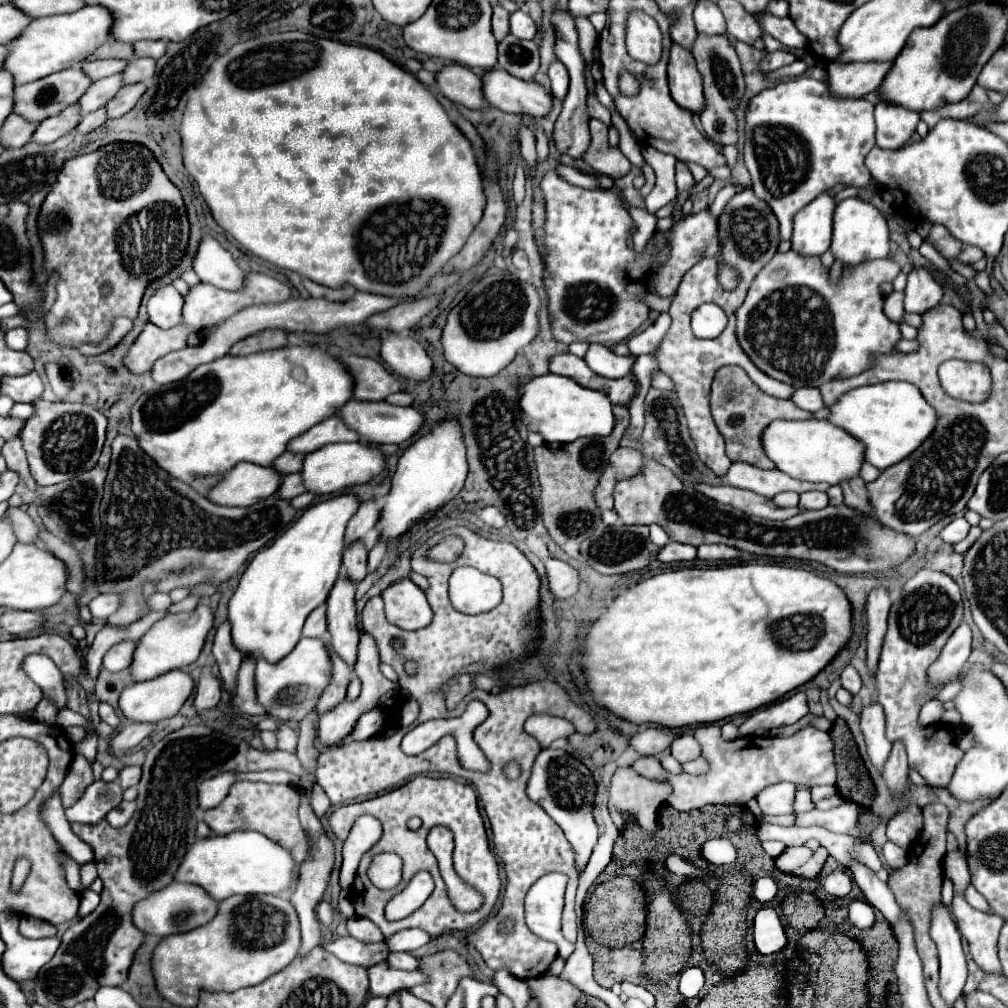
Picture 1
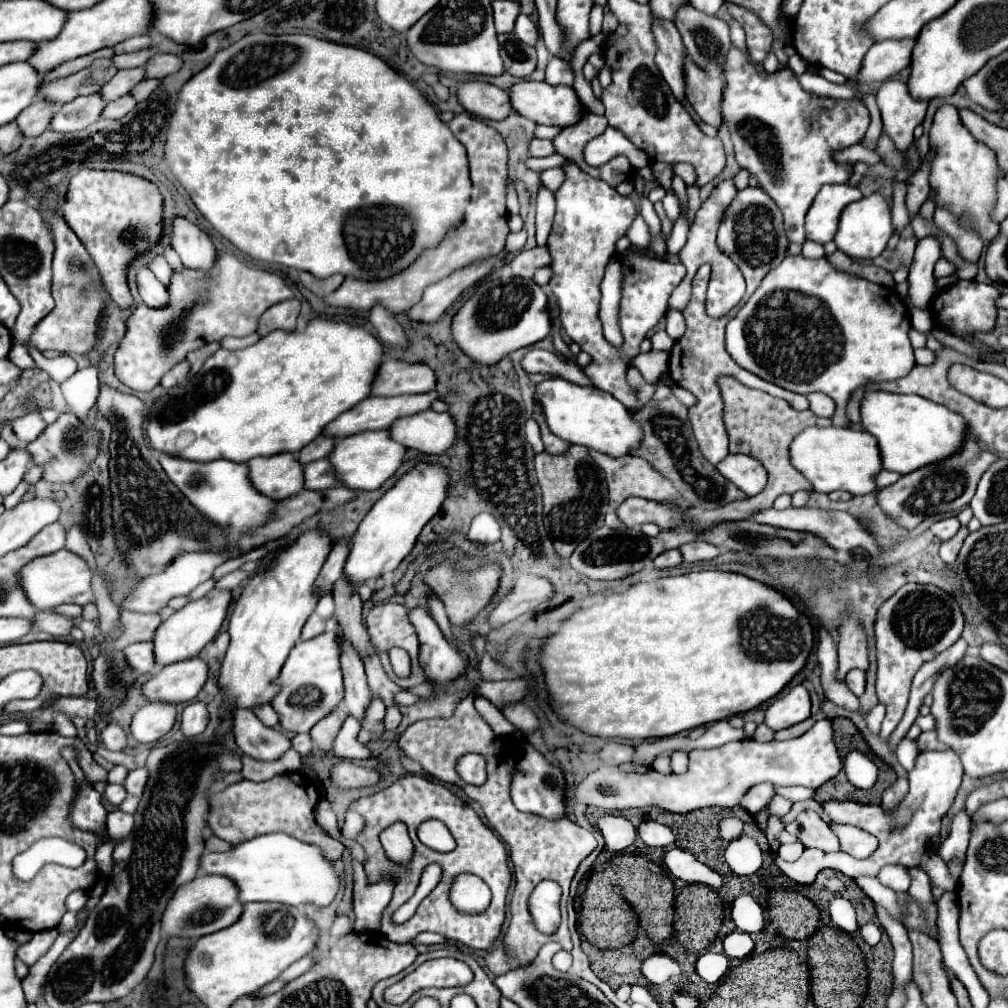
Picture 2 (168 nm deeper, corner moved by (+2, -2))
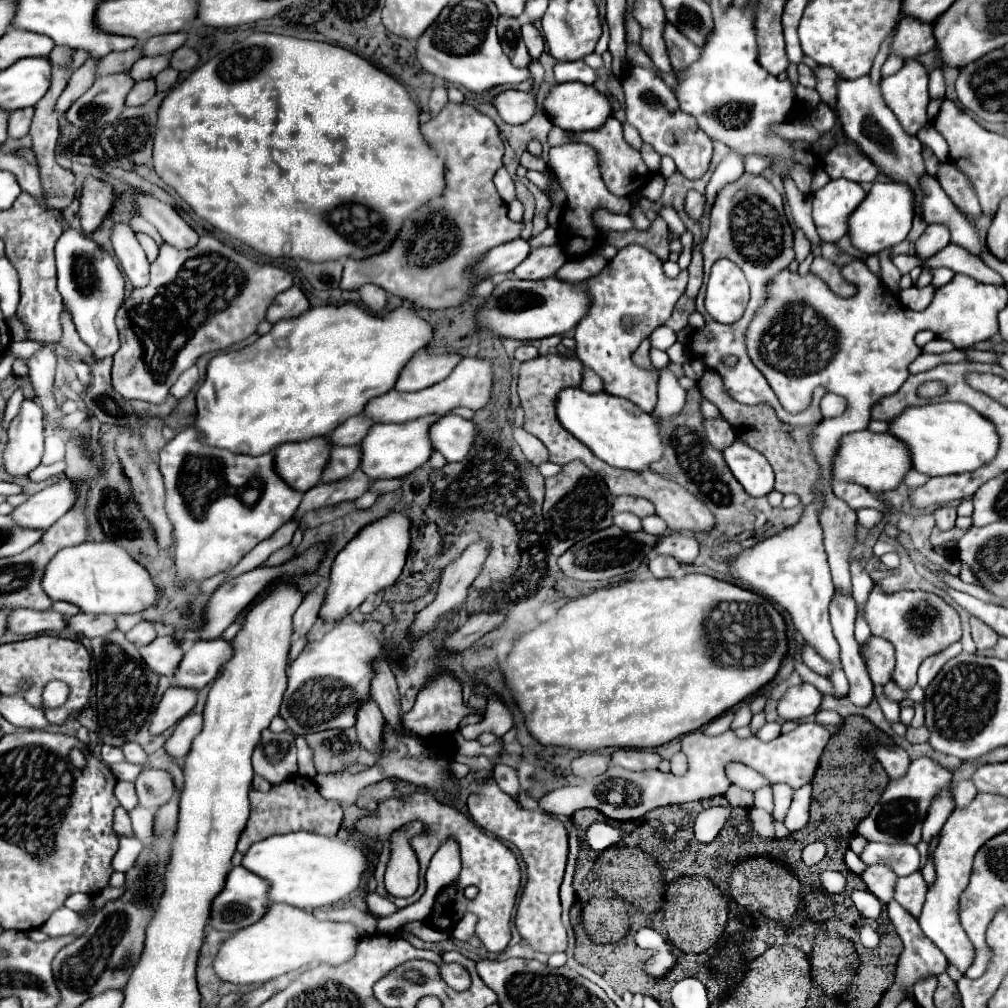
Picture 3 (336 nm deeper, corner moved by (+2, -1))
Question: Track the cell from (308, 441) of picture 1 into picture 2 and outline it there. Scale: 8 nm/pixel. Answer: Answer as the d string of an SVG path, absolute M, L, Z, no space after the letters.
M438 391L424 395L398 395L398 397L368 397L354 409L332 421L324 435L348 437L366 429L388 429L396 419L428 411L434 401L442 399Z

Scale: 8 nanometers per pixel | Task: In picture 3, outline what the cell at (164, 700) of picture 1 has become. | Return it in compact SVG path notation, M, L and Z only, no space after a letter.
M222 638L194 642L184 652L172 676L172 686L202 690L208 682L212 682L218 676L218 670L230 658L230 654L232 654L232 646Z

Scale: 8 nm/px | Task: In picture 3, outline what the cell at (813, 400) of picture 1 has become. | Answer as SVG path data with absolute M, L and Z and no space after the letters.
M826 394L826 396L820 400L820 410L822 410L822 416L824 416L824 418L834 418L834 416L842 414L844 408L846 408L846 400L844 400L842 396Z

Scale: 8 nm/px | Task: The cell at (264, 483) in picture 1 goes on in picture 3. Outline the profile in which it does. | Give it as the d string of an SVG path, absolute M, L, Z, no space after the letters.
M326 438L310 442L290 442L274 450L274 472L294 490L306 492L318 484L320 472L328 462L330 446Z

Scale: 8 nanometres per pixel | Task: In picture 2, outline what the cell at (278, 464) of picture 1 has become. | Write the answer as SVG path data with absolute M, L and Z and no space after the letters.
M320 435L316 437L312 443L308 443L302 451L296 453L298 461L300 463L310 463L310 461L316 461L316 459L322 459L322 457L328 457L328 453L334 449L334 443L338 439L336 437L326 437L326 435Z

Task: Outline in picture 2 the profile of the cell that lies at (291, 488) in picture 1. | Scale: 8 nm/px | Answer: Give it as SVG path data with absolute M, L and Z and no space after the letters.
M328 457L314 461L314 463L308 463L304 467L304 487L306 489L326 491L326 489L332 489L332 487L338 487L338 485L340 483L338 483L338 479L334 479Z

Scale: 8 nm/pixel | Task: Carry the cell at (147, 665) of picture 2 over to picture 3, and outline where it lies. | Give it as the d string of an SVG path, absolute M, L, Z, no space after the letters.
M158 636L156 640L152 640L146 646L138 648L144 662L156 672L156 674L164 674L170 676L174 674L178 662L182 660L182 646L174 646L174 642L170 642L170 636Z

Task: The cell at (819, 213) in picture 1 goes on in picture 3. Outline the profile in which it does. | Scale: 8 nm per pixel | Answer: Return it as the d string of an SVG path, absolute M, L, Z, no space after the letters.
M838 178L830 180L812 198L812 218L816 230L824 242L838 242L846 234L846 220L864 200L866 192L858 182Z

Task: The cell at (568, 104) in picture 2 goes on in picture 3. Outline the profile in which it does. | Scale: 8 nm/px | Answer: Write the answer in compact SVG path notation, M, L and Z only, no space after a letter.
M568 82L556 84L544 98L544 110L562 130L594 130L610 116L610 104L594 86Z

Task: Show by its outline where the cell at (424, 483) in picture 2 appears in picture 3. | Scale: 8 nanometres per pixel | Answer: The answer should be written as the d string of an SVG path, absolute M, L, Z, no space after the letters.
M392 510L390 514L366 524L346 546L338 552L332 572L330 572L330 584L326 588L326 600L322 604L320 616L324 620L330 618L344 618L352 610L356 610L368 594L384 590L392 586L408 558L410 550L410 516L404 510Z

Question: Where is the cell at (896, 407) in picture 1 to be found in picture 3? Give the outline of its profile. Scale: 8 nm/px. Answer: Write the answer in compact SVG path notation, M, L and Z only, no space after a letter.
M962 402L908 406L888 424L888 432L906 444L912 468L926 476L946 476L976 470L990 462L998 450L998 434L994 424Z

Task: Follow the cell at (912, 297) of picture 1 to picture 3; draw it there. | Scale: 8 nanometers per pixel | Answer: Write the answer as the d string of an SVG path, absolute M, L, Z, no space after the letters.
M932 224L926 228L926 232L916 240L916 256L922 260L932 258L938 250L942 250L950 242L950 232L946 226Z

